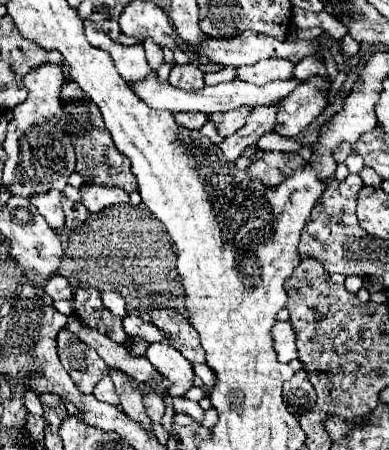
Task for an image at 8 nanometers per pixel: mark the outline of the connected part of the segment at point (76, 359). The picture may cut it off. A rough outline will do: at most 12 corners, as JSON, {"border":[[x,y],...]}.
{"border":[[67,328],[57,354],[83,394],[109,374],[103,358]]}

